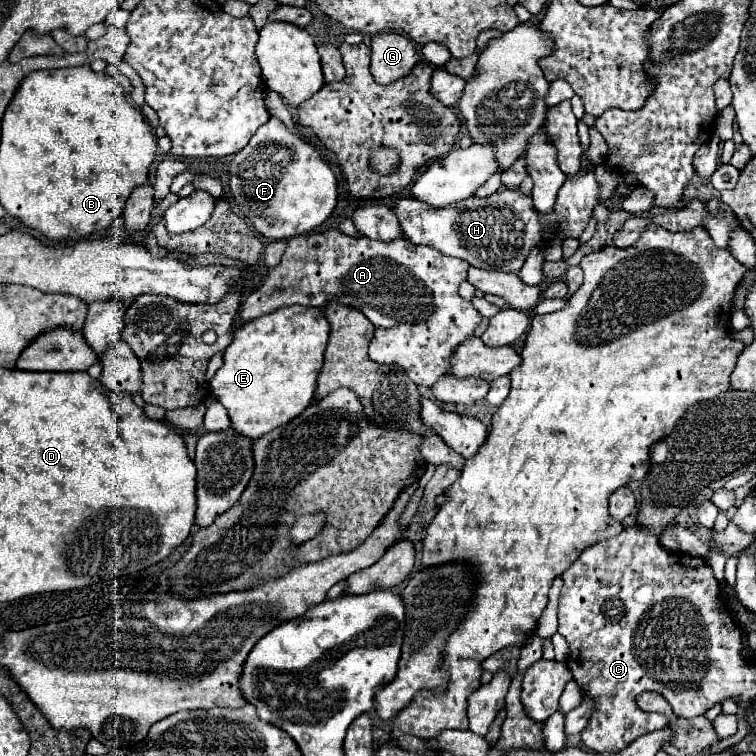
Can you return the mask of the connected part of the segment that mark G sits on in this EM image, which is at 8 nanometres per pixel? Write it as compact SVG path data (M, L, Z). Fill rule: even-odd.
M384 32L372 36L372 62L370 72L374 82L390 84L404 78L420 60L414 44L396 32Z

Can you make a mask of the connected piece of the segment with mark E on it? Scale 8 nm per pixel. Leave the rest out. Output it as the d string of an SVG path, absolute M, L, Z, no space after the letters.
M298 304L282 306L242 324L224 352L224 364L210 378L212 394L226 406L232 428L256 440L304 412L314 400L328 336L330 324L324 312Z

